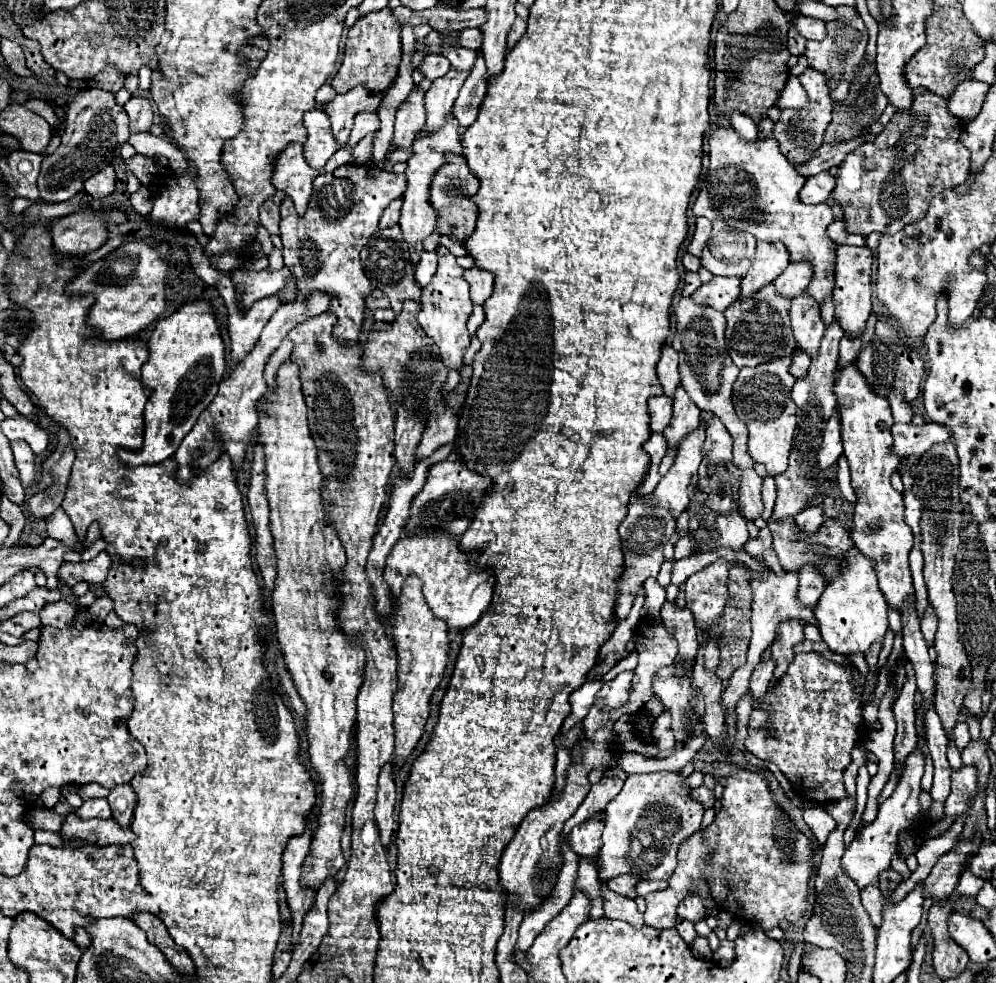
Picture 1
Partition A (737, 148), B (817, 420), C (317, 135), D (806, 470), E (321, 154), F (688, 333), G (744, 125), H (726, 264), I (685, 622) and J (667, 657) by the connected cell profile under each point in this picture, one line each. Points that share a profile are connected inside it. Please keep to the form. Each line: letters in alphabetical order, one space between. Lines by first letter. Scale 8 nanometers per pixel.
A
B D
C E
F
G
H
I
J

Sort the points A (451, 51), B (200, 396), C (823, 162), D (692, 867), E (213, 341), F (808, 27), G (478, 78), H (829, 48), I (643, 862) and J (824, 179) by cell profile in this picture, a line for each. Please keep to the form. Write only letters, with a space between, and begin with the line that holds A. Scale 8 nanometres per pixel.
A
B E
C
D
F
G
H
I
J

